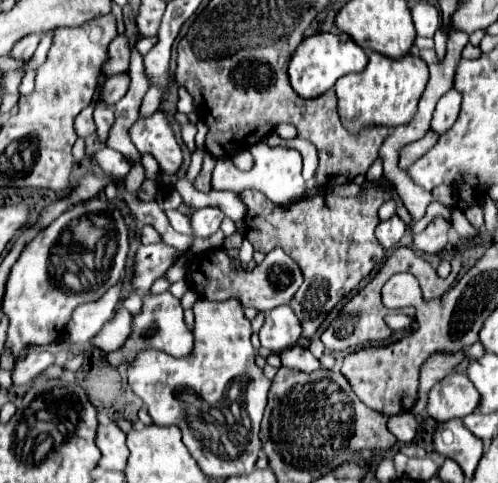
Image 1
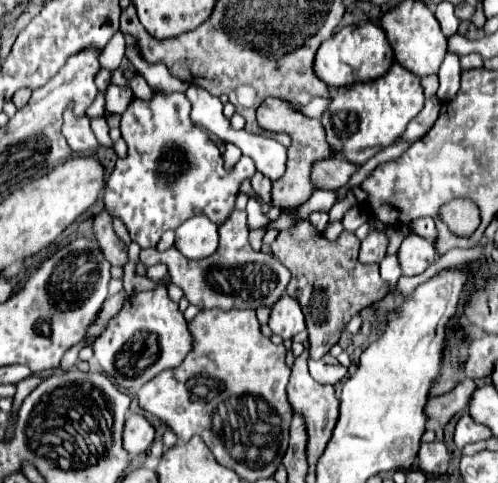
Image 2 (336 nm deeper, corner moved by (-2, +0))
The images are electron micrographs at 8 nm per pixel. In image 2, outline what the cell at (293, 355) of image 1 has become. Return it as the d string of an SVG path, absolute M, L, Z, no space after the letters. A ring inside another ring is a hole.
M330 353L324 355L322 359L314 361L314 359L308 359L308 367L310 367L310 375L318 381L318 383L324 383L324 385L336 385L338 381L342 381L342 377L346 375L346 367L342 367L338 363L336 357L332 357Z

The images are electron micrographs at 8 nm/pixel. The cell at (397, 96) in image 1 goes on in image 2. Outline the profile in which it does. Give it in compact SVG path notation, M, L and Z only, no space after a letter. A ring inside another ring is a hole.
M394 63L384 77L368 83L354 83L334 91L332 103L328 107L330 113L322 115L326 141L330 143L334 155L342 155L346 161L362 165L382 147L392 145L406 131L410 119L420 113L422 105L424 91L420 87L420 79L400 63Z

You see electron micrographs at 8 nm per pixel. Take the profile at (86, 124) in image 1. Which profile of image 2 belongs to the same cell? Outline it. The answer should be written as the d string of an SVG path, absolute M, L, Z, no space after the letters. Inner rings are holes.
M110 85L108 91L106 91L106 111L110 113L118 113L122 115L126 111L126 107L130 105L132 101L132 87L126 85L126 87L118 87L118 85Z

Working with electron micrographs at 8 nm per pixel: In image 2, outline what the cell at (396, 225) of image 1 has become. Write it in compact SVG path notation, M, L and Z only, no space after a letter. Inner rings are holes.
M382 231L370 233L360 245L360 261L362 263L380 263L386 255L386 247L388 247L388 239Z

